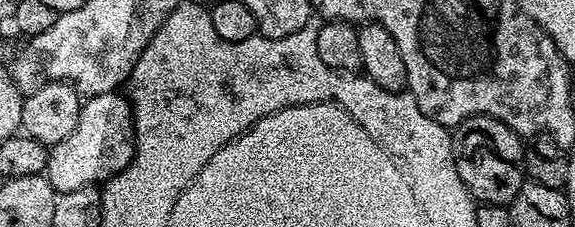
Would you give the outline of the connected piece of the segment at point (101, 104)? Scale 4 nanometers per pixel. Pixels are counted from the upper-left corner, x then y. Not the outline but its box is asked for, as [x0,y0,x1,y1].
[45,90,135,193]

